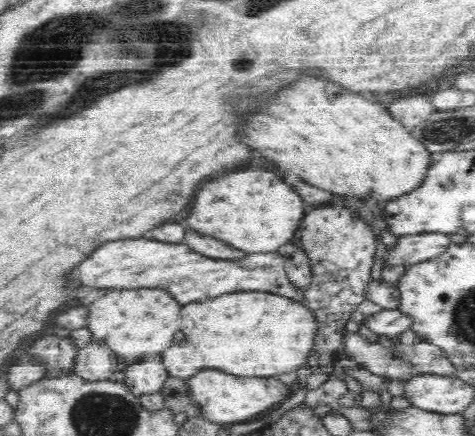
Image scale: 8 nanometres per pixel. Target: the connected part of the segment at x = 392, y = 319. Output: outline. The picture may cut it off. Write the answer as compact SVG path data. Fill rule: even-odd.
M401 309L387 310L371 316L366 316L363 324L377 335L385 335L388 338L395 339L402 332L411 330L415 319Z

